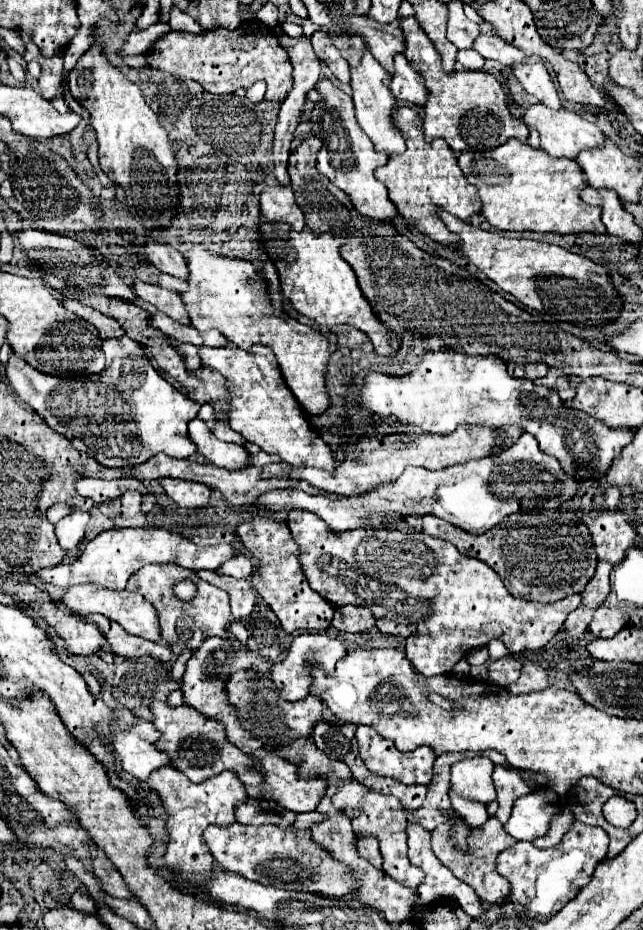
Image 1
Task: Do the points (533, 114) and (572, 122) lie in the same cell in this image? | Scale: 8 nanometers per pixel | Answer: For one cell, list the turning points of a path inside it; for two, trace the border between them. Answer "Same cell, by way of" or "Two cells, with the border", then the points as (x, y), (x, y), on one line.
Same cell, by way of (552, 121)

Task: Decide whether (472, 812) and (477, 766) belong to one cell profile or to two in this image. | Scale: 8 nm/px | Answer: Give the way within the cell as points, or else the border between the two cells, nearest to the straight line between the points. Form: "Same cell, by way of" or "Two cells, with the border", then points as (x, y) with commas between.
Two cells, with the border (450, 790), (452, 790), (457, 796), (462, 797), (462, 799), (468, 801), (477, 801), (478, 803), (486, 804)

